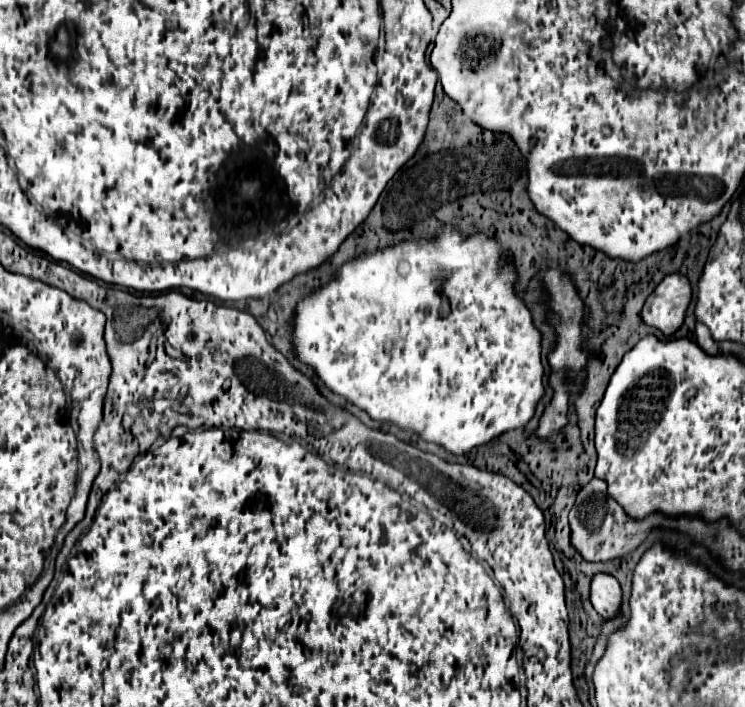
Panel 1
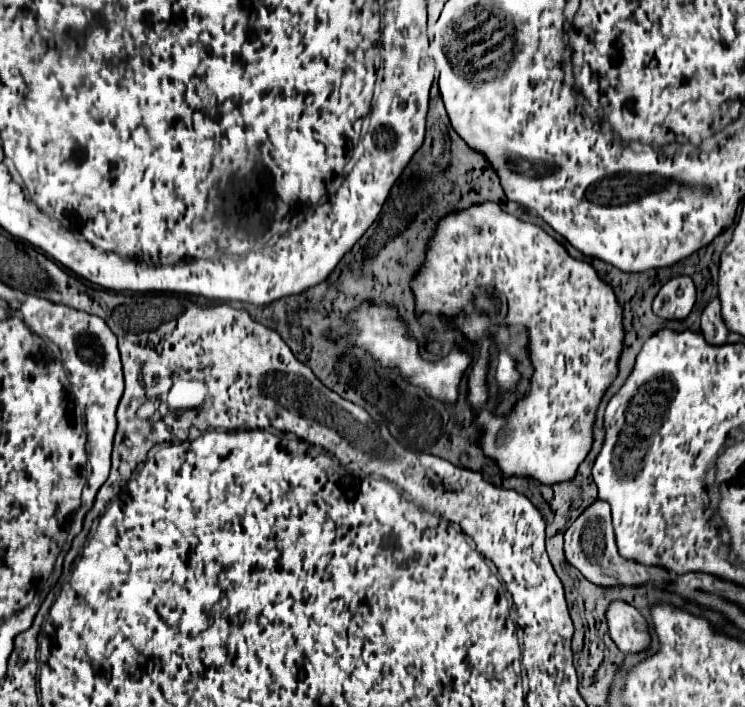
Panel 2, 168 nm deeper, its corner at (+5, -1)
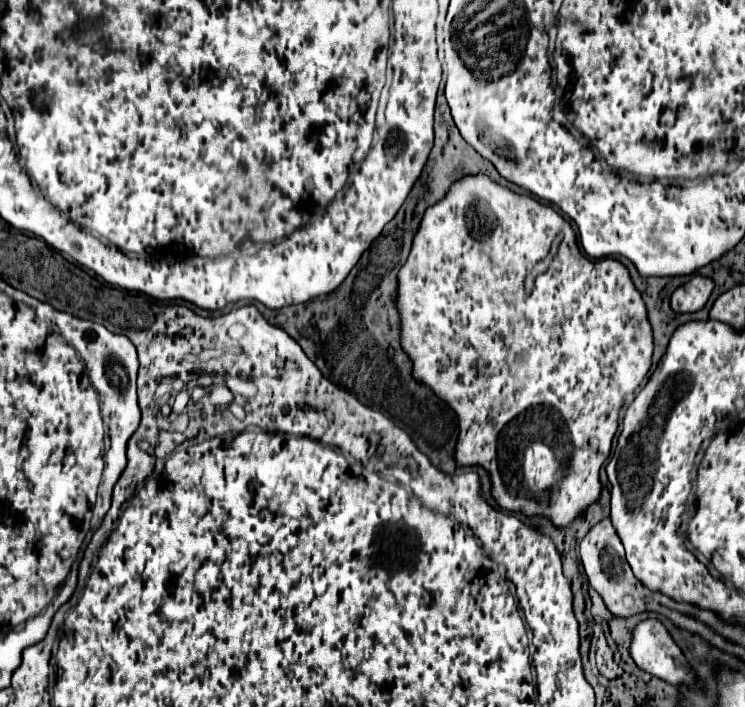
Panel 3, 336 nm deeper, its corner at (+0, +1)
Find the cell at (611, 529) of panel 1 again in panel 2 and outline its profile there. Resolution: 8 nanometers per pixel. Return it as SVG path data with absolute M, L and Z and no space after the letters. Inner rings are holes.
M594 500L566 530L564 534L564 552L566 560L576 566L590 582L598 586L614 586L614 584L644 584L644 582L654 582L656 586L676 590L676 582L670 580L670 570L666 572L660 566L646 566L634 560L628 560L618 554L616 540L614 540L614 530L612 530L612 518L610 518L610 506L604 500Z

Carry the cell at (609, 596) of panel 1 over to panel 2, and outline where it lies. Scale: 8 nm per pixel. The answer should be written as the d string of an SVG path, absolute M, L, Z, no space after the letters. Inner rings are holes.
M612 600L606 608L606 622L610 638L624 654L640 652L648 646L648 624L634 606L622 600Z

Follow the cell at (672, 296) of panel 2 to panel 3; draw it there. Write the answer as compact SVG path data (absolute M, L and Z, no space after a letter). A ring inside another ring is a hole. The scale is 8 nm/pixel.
M695 276L691 282L683 284L673 292L671 306L675 312L697 312L707 304L713 288L715 284L711 278Z

